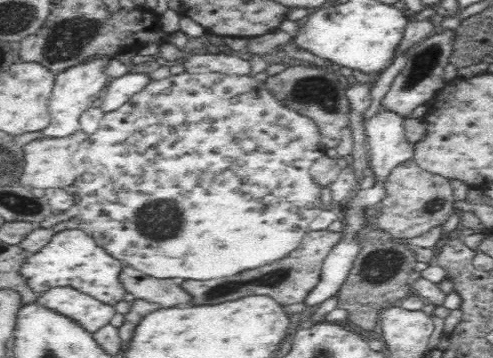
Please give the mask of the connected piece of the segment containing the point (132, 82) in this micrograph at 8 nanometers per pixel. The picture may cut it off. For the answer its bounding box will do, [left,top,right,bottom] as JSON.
[101,73,153,112]

